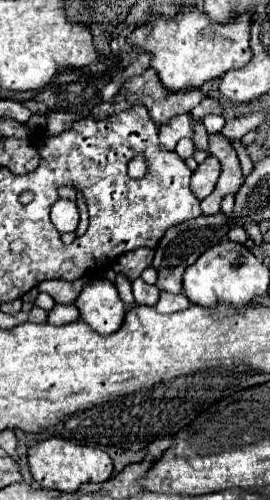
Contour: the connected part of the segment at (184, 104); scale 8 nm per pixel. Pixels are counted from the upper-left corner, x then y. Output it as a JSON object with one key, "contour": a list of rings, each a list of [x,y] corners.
{"contour":[[[147,69],[143,75],[133,77],[125,83],[125,89],[109,103],[99,105],[99,117],[109,117],[121,111],[121,101],[147,101],[145,107],[151,113],[151,119],[157,127],[169,123],[171,117],[179,113],[189,113],[201,99],[201,89],[191,89],[185,93],[167,93],[167,89],[161,87],[159,77],[153,69]]]}

